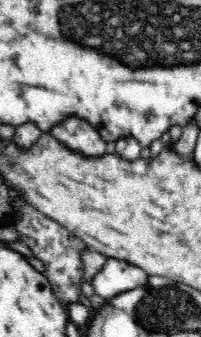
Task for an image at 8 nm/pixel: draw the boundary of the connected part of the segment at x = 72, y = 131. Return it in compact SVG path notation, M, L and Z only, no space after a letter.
M70 117L58 127L52 129L52 135L64 143L73 153L89 157L89 159L100 159L106 155L106 143L98 135L96 129L92 129L84 119Z

